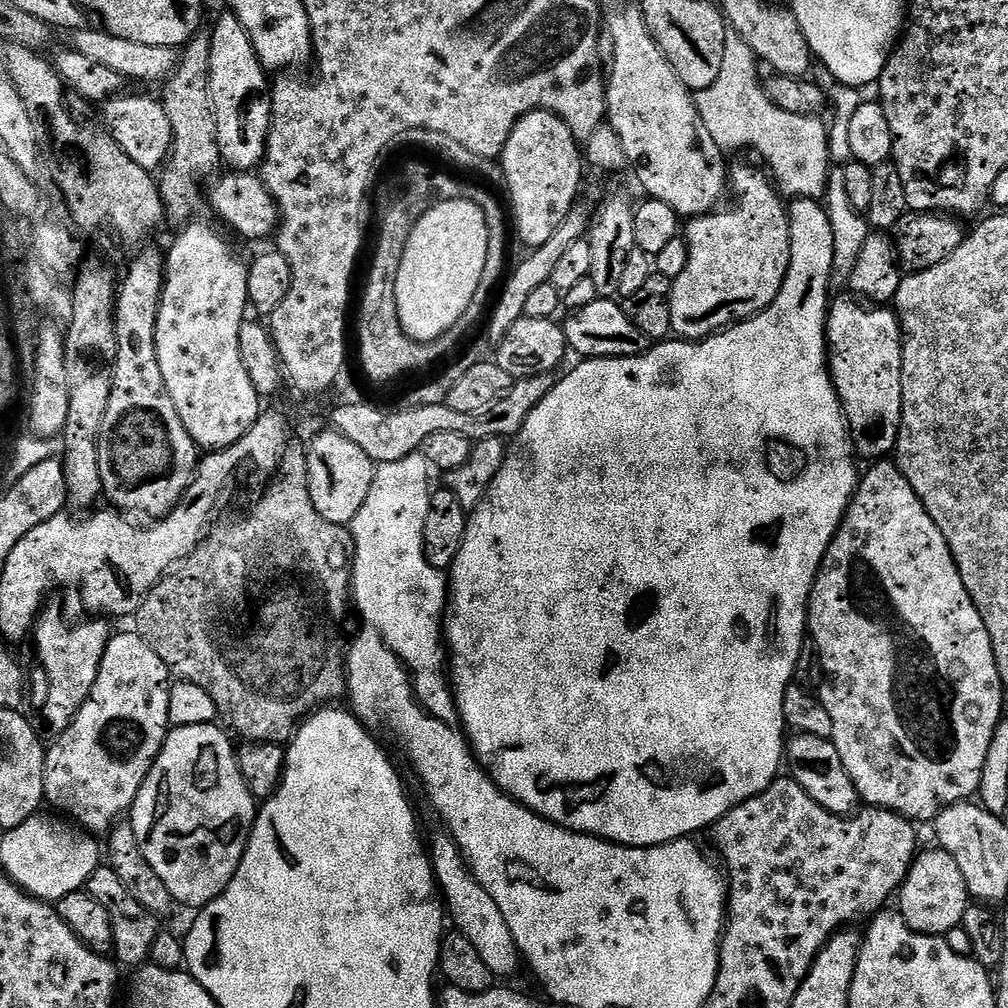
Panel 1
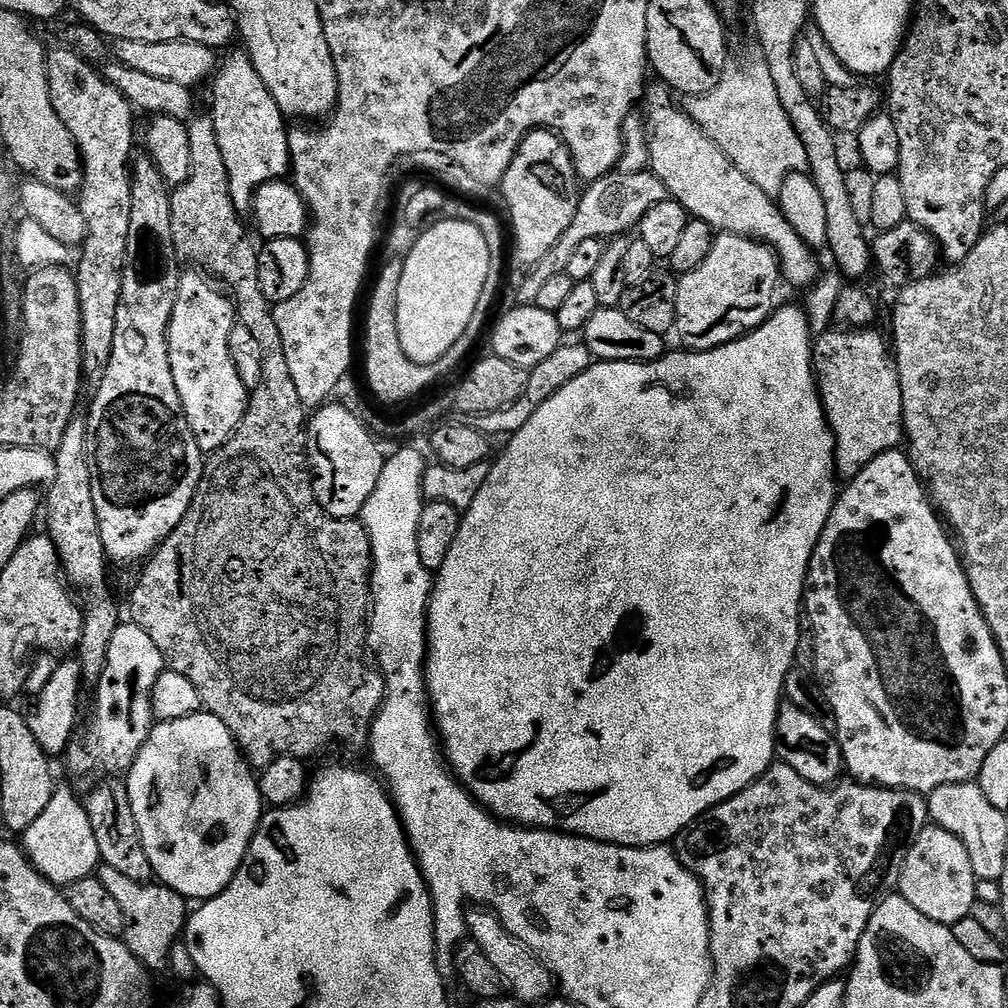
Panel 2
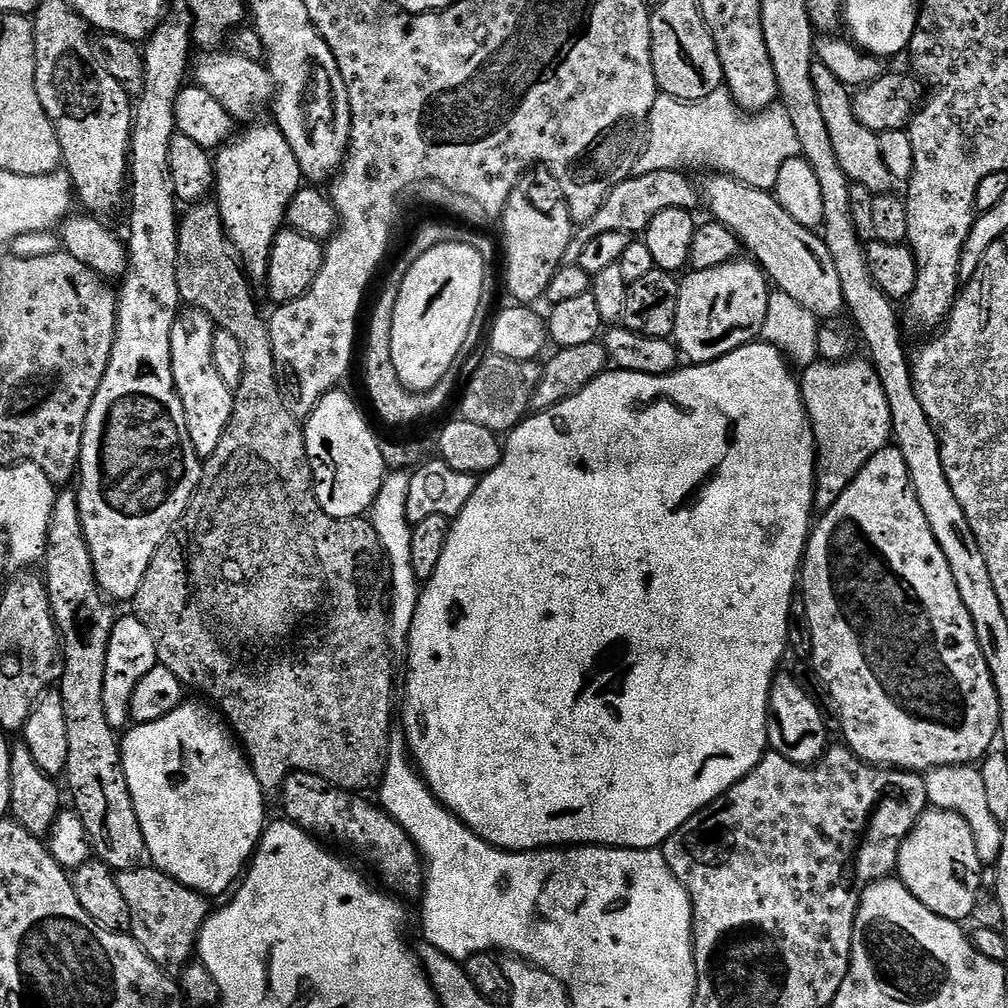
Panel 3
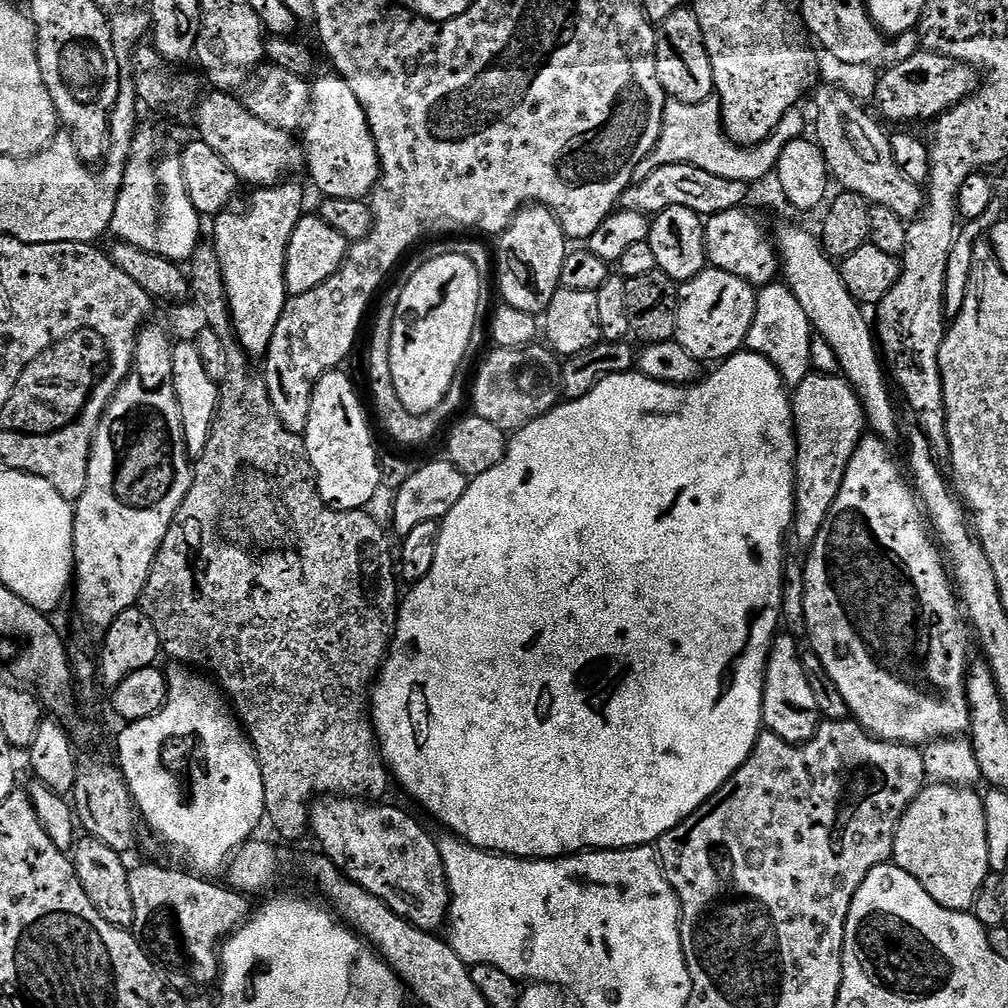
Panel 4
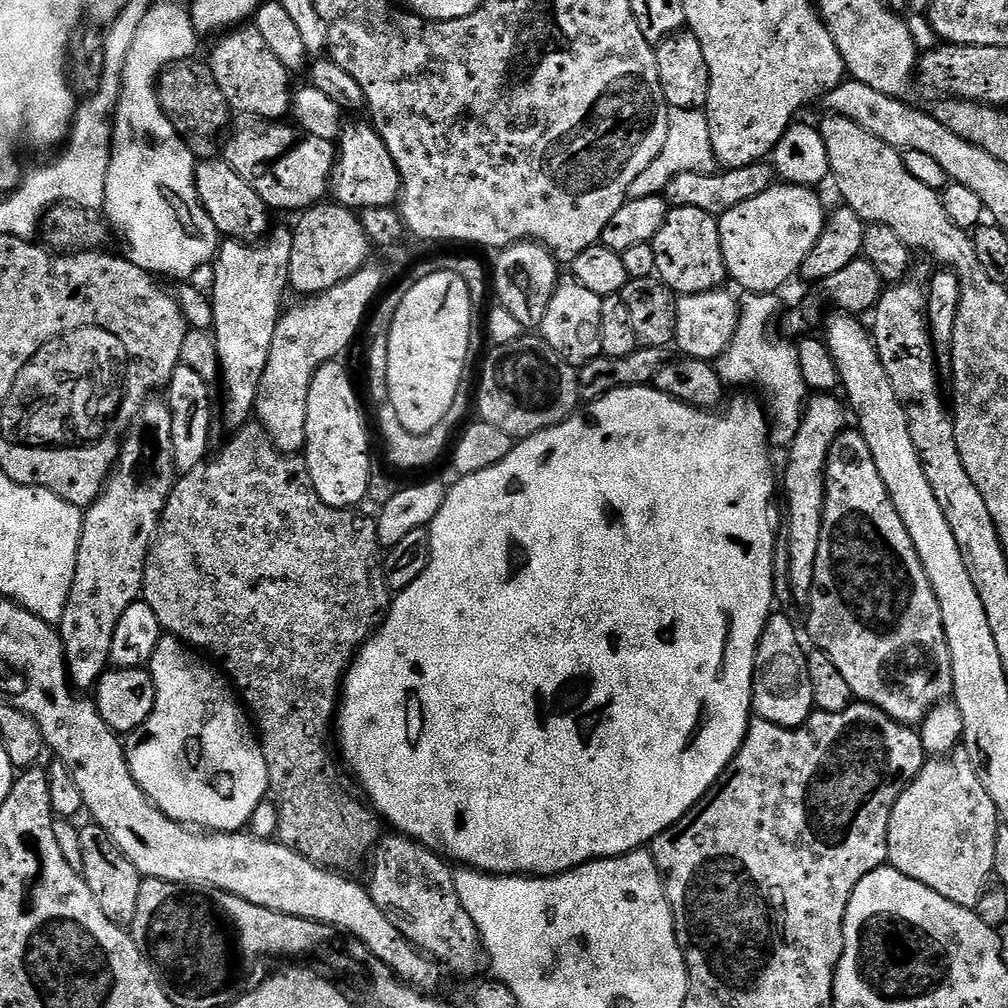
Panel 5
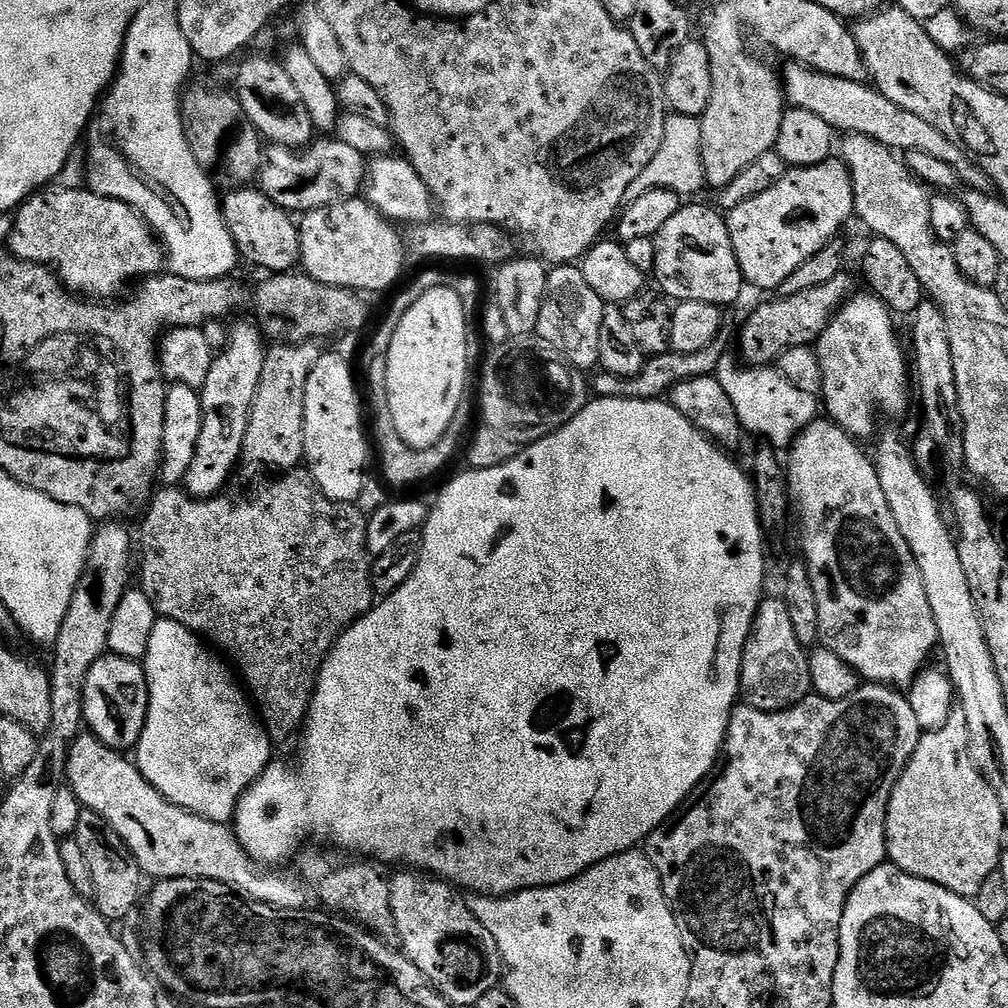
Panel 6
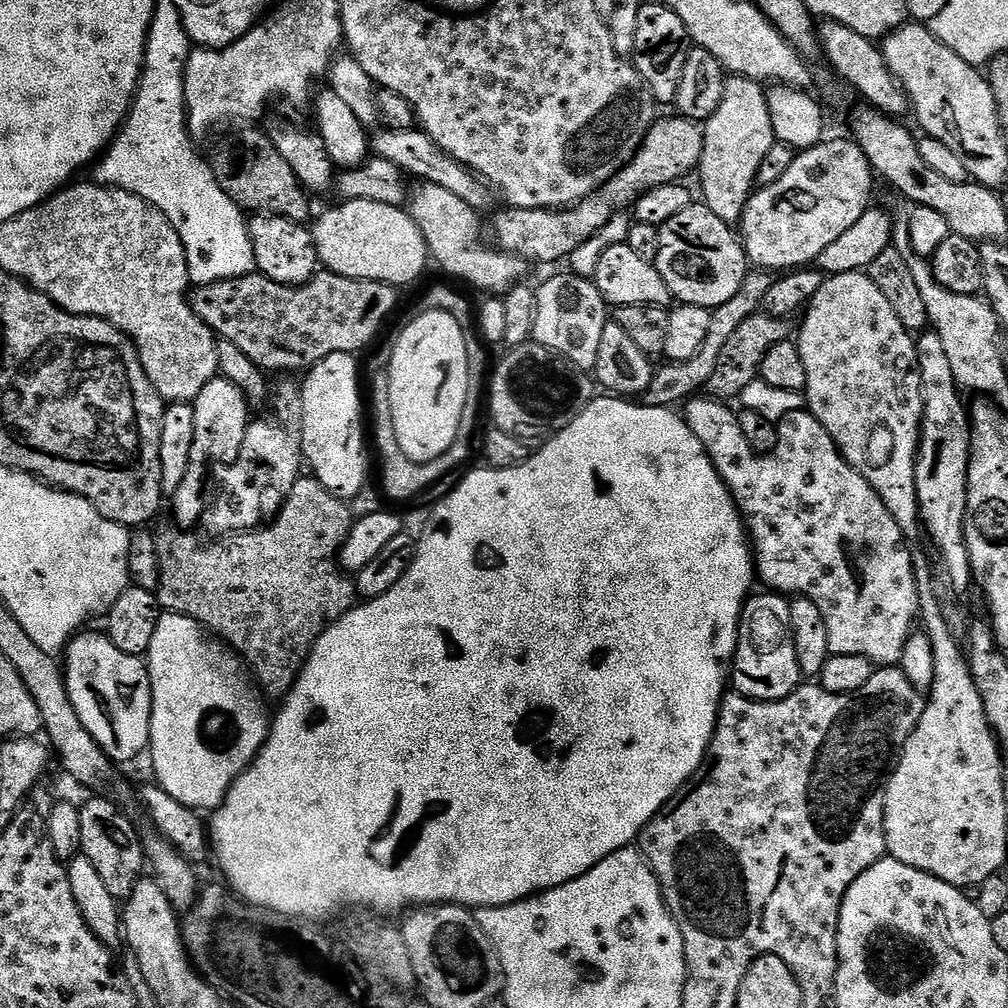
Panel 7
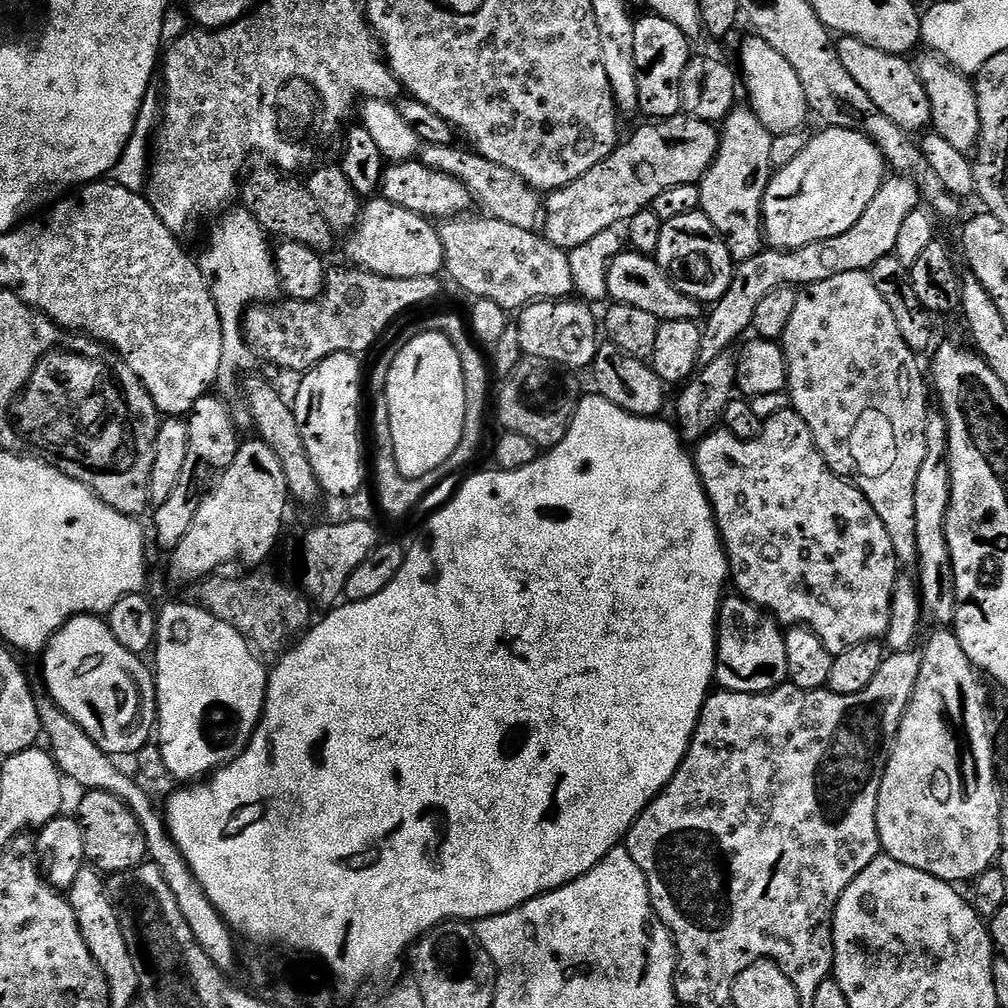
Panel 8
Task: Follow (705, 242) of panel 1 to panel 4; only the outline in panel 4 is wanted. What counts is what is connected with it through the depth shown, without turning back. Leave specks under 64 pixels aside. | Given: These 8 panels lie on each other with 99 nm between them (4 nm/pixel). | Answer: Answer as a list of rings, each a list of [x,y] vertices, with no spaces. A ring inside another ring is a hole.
[[[711,266],[699,272],[693,280],[679,285],[678,326],[674,337],[695,360],[723,362],[748,343],[750,322],[756,313],[757,289],[734,274]]]

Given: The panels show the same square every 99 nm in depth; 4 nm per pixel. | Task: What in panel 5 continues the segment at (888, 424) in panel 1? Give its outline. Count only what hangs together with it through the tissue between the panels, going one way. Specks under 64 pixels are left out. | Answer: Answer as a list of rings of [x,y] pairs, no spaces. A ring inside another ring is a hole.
[[[816,394],[811,397],[805,403],[804,406],[804,417],[802,422],[798,426],[798,434],[794,436],[794,442],[791,448],[787,449],[786,456],[788,456],[788,465],[785,466],[784,472],[782,468],[782,496],[788,499],[788,584],[792,587],[792,596],[797,600],[798,603],[804,604],[809,603],[810,597],[813,595],[814,589],[816,587],[816,563],[818,562],[818,542],[822,538],[822,518],[824,517],[824,495],[826,494],[826,473],[828,471],[828,455],[830,450],[834,446],[834,442],[838,437],[840,437],[841,432],[845,431],[846,424],[844,424],[844,412],[846,416],[846,408],[843,403],[840,404],[836,401],[837,397],[832,394]]]

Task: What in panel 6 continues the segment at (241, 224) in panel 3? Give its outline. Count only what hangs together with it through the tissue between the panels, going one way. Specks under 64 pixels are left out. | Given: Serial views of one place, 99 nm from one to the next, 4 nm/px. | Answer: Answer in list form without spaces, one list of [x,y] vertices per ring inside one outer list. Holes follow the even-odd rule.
[[[251,319],[248,320],[231,325],[228,345],[213,359],[210,374],[206,374],[206,382],[198,389],[204,411],[202,435],[198,437],[194,462],[190,470],[186,470],[182,485],[184,491],[195,500],[211,500],[212,497],[221,495],[236,463],[241,463],[244,454],[246,426],[250,422],[252,403],[256,397],[266,355],[266,344],[259,327]]]

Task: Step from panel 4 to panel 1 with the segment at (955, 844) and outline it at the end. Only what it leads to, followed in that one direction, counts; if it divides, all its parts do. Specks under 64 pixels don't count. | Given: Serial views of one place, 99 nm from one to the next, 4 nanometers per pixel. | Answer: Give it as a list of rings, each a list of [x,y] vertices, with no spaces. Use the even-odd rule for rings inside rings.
[[[932,846],[929,852],[921,851],[912,861],[908,879],[898,889],[898,911],[915,932],[927,936],[947,937],[950,930],[961,927],[964,915],[970,906],[966,878],[958,870],[958,862],[939,846]]]

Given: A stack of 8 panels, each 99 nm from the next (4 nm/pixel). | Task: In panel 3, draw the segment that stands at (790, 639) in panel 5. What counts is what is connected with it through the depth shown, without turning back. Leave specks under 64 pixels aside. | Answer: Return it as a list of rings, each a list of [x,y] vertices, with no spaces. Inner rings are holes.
[[[781,671],[772,680],[768,699],[768,742],[771,751],[790,758],[795,764],[814,765],[820,763],[830,747],[830,731],[826,716],[820,713],[816,700],[807,687],[799,684],[791,671]]]

